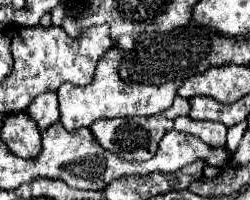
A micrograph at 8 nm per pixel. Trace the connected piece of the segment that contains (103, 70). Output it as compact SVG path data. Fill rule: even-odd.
M113 46L103 60L97 66L95 78L89 86L73 86L69 82L65 82L57 94L59 94L59 112L61 112L61 124L67 130L77 130L83 126L91 126L95 120L99 118L117 118L117 116L153 116L159 114L167 108L171 108L173 98L177 96L177 90L181 86L179 82L165 82L161 86L149 86L149 84L123 84L117 68L121 58L127 52L119 50L117 46Z

